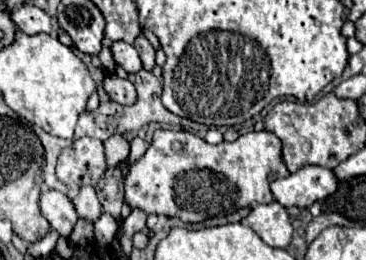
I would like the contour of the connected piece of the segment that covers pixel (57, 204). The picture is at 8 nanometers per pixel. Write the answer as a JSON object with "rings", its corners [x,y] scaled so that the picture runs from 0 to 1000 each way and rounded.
{"rings":[[[156,731],[112,738],[112,823],[134,846],[139,877],[161,892],[161,908],[189,915],[210,854],[210,823],[194,769],[178,746]]]}

